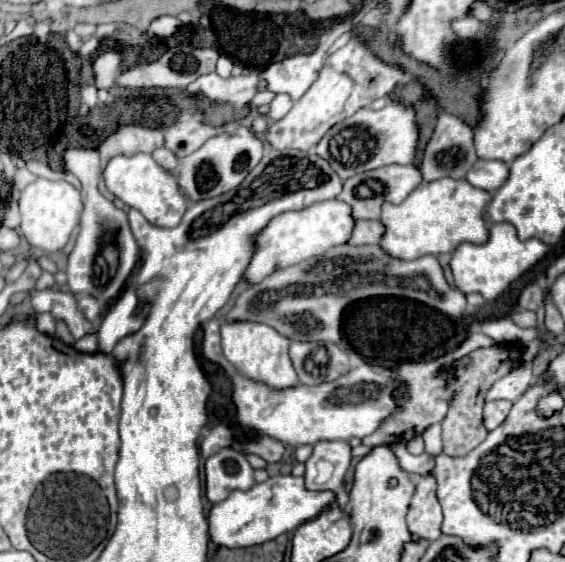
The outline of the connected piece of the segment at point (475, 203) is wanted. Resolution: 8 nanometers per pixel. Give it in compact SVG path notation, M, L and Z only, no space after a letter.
M444 177L438 181L422 183L402 203L384 203L382 223L388 227L380 245L398 259L418 259L424 255L452 253L460 243L486 243L488 225L484 211L492 195L484 189L472 187L466 179Z

